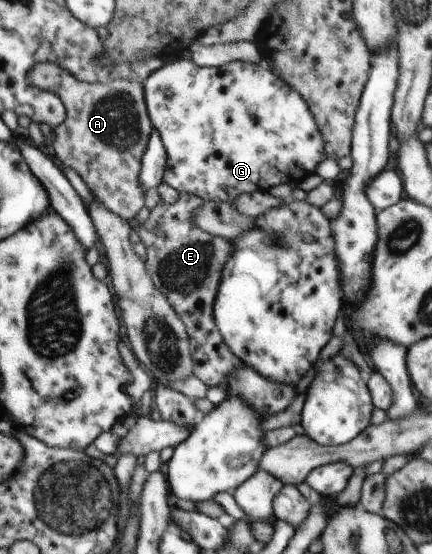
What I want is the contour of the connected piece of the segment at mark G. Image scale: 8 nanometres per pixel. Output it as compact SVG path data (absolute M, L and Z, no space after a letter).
M179 57L177 60L168 61L160 69L154 71L143 83L146 110L152 123L153 129L161 138L167 154L166 168L163 174L163 183L172 187L176 192L183 192L196 195L204 202L220 201L232 202L244 193L269 192L270 189L280 184L298 185L304 178L315 174L317 166L327 159L325 146L319 128L316 126L313 114L310 112L304 98L297 90L290 88L282 79L277 76L262 62L259 64L248 64L242 61L231 63L214 68L198 68L191 59Z

